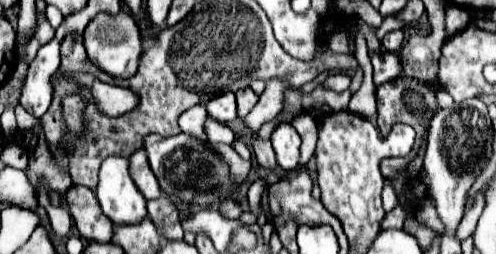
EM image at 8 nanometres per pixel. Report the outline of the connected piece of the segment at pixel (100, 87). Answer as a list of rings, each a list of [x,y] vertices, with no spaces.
[[[75,73],[74,79],[80,88],[90,90],[98,112],[108,118],[116,118],[126,112],[132,112],[140,102],[140,96],[136,96],[136,92],[132,92],[130,88],[100,82],[92,74]]]

